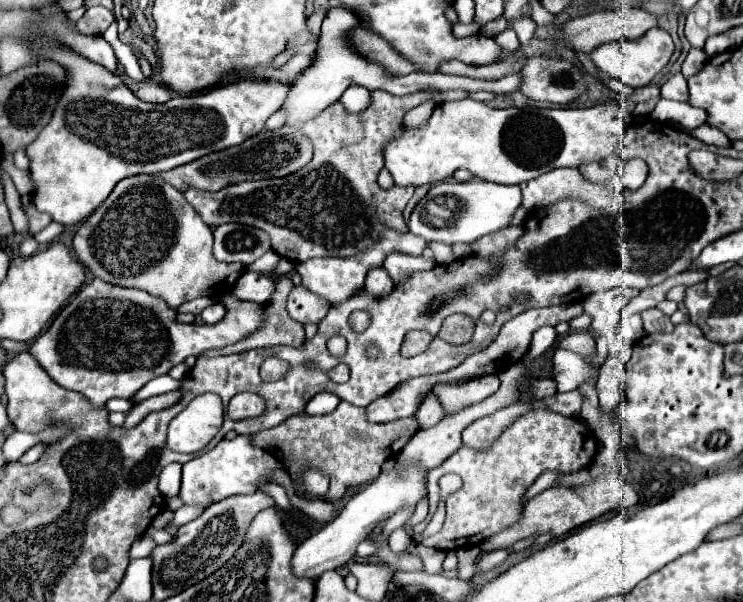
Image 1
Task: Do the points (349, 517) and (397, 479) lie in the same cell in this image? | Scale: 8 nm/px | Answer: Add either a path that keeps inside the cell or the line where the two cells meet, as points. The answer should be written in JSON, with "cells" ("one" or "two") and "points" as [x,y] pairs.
{"cells":"one","points":[[376,502]]}

